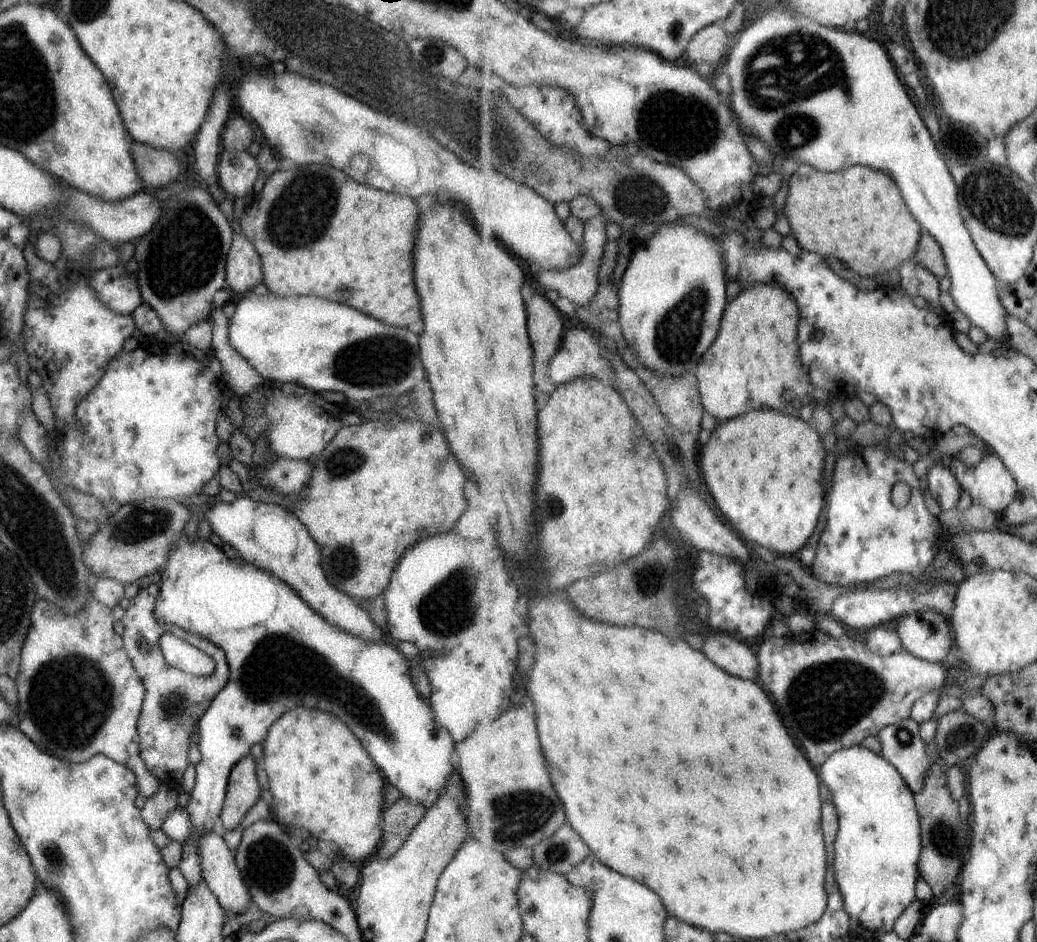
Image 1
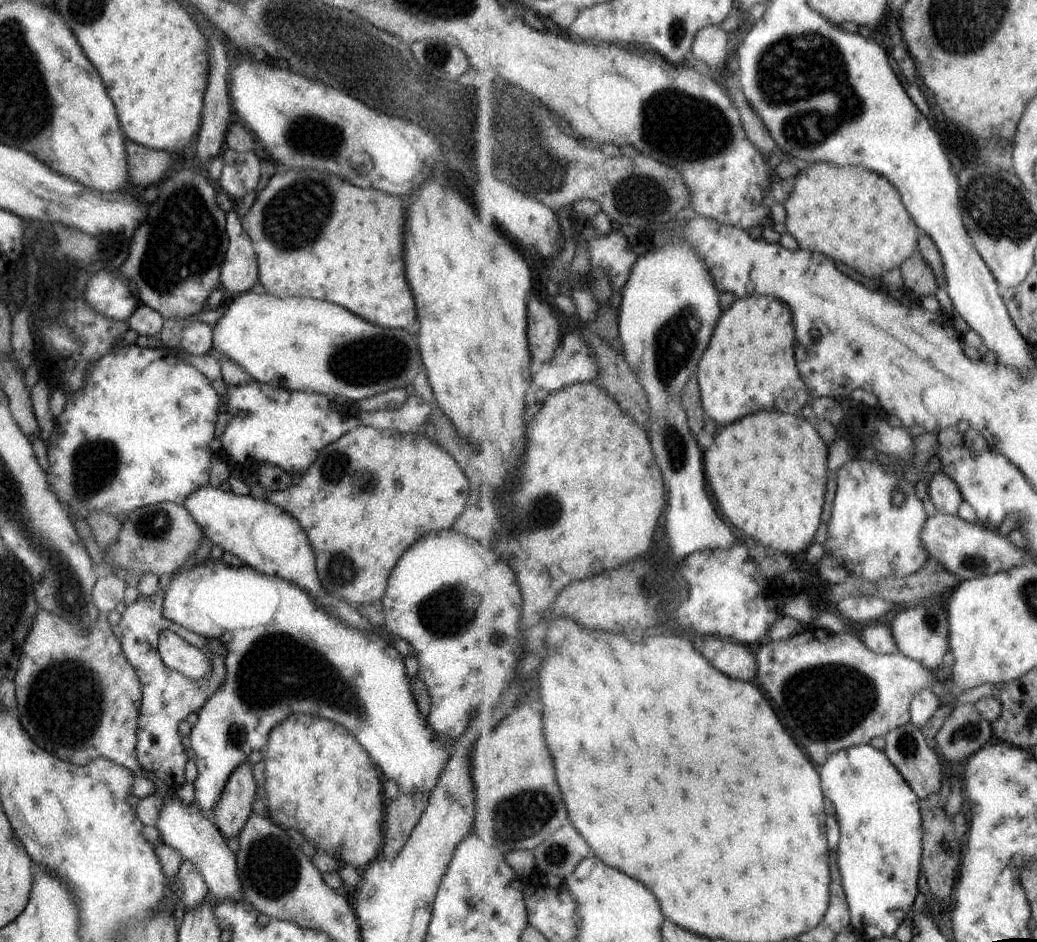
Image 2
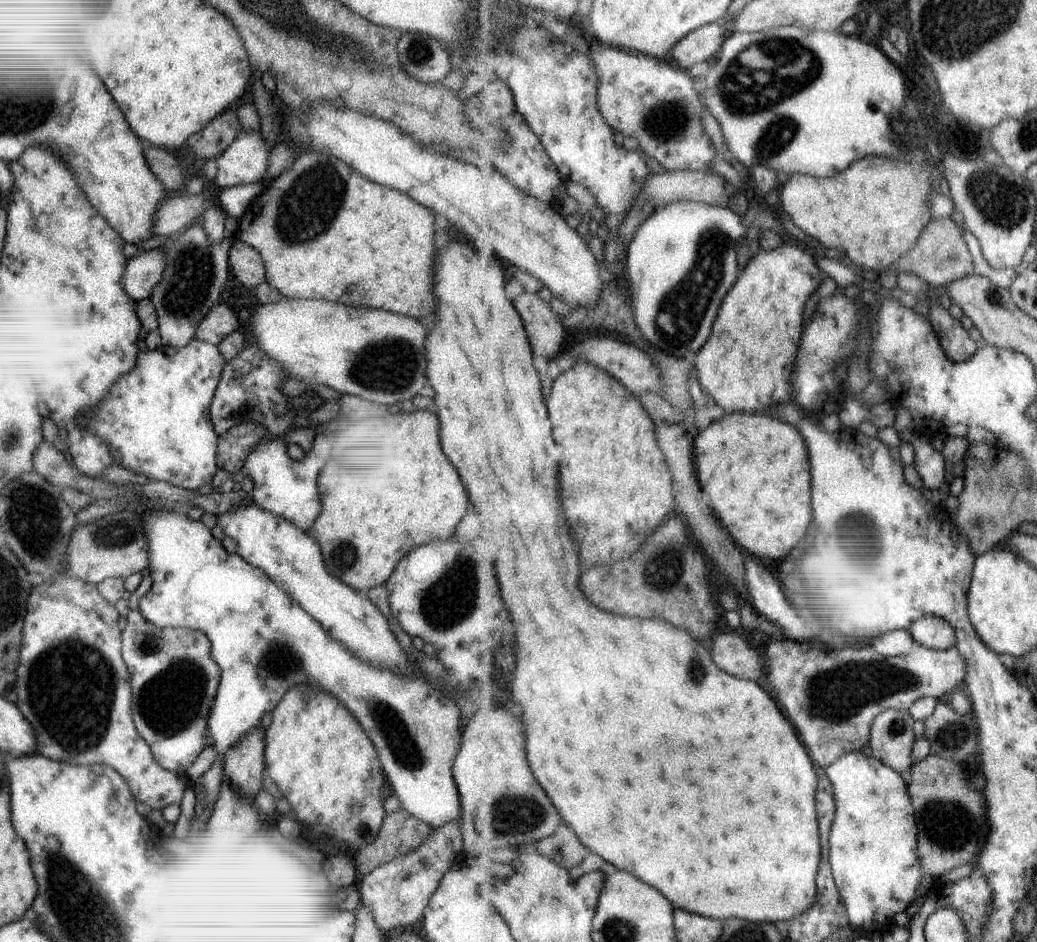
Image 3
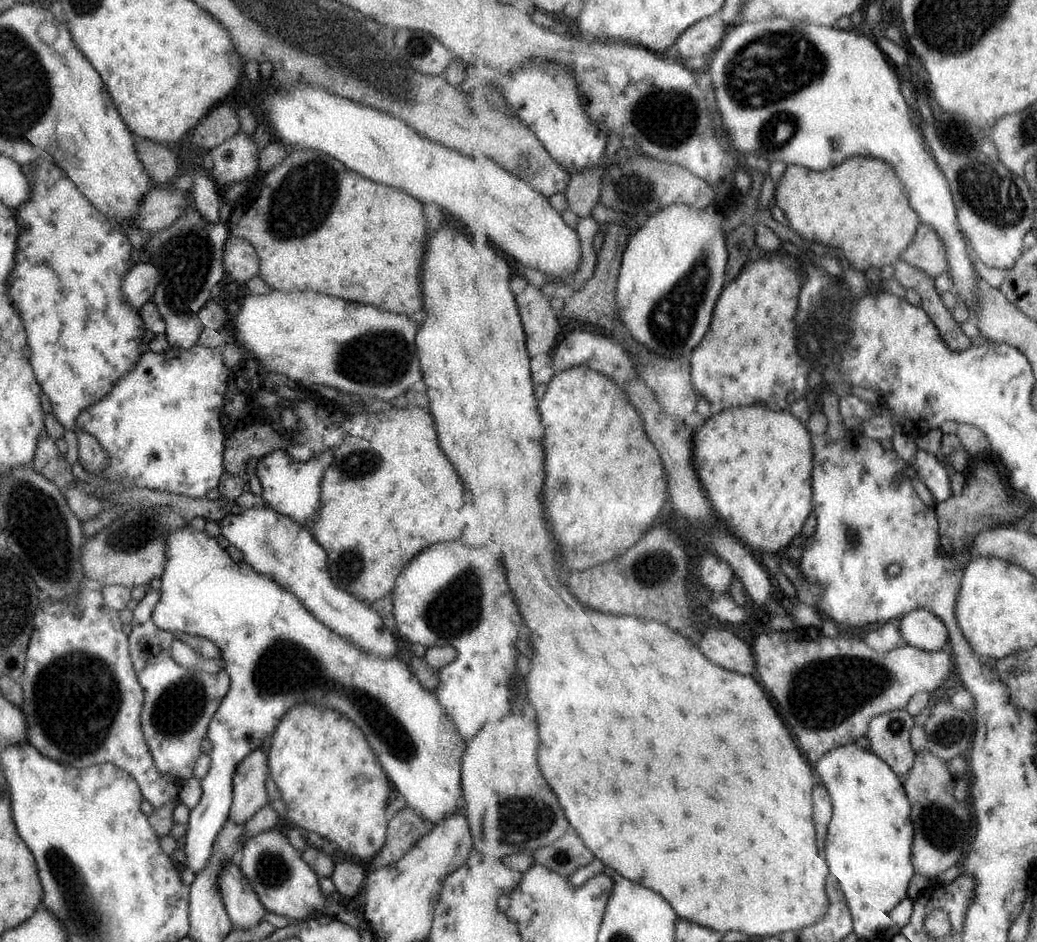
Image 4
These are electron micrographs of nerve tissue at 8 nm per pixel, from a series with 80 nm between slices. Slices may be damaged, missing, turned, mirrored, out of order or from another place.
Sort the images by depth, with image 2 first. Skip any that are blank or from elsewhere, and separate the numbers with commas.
2, 1, 4, 3

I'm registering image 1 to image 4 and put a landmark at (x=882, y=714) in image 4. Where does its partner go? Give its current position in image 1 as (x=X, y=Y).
(x=888, y=719)

